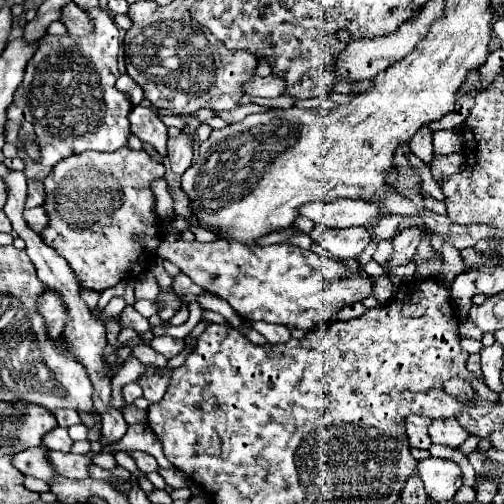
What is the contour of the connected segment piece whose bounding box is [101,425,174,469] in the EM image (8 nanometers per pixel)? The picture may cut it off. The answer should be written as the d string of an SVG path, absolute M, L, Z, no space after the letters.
M130 425L126 435L117 443L110 446L103 446L101 453L112 453L116 451L144 451L150 453L162 469L174 469L174 465L164 457L160 441L150 431L148 425Z

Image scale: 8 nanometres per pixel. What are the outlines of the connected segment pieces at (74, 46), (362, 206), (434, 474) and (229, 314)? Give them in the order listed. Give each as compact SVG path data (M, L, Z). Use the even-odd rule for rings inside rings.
M102 9L88 11L96 29L90 37L44 37L40 41L40 51L32 57L26 67L26 75L22 85L14 95L14 103L8 109L6 121L6 141L18 143L18 127L20 121L28 121L34 125L38 143L42 147L42 161L40 161L40 175L28 175L28 201L26 207L38 207L46 201L44 179L50 175L52 167L70 157L84 153L86 149L96 151L114 151L128 145L130 123L128 113L132 103L114 87L116 79L120 77L116 57L118 57L118 27ZM38 103L44 109L40 111L38 119ZM24 105L30 109L22 109Z
M336 199L332 203L306 203L300 215L324 227L368 227L380 219L380 209L368 199Z
M428 457L428 459L422 459L416 469L426 485L428 497L434 501L452 501L458 489L464 485L458 463L450 459Z
M202 293L202 295L196 297L196 301L198 301L198 305L200 305L202 309L206 309L206 311L216 311L216 313L220 313L222 317L226 317L234 329L240 327L242 317L236 315L236 311L232 311L232 307L228 307L228 303L226 303L224 299L214 297L214 295L210 295L210 293Z

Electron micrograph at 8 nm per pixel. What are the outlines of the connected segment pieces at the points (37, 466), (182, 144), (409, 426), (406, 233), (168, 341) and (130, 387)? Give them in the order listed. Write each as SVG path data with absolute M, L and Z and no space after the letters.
M40 445L40 447L34 447L34 449L28 449L28 451L20 451L14 455L14 467L20 469L24 475L32 475L32 477L38 477L46 483L50 483L54 477L58 477L54 465L50 463L50 457L48 457L50 449L46 445Z
M186 133L176 139L168 139L168 159L174 173L182 175L192 165L192 141Z
M406 419L406 435L410 439L412 447L420 447L420 449L428 449L430 447L430 435L428 435L428 427L430 427L432 419Z
M406 227L406 229L402 229L394 237L394 251L392 251L392 257L390 257L388 265L392 267L392 265L406 265L406 263L410 263L418 243L424 239L424 233L428 233L428 229L420 229L420 227Z
M154 337L150 347L164 355L166 359L172 359L174 355L178 355L184 349L184 339L174 339L174 337Z
M128 383L122 387L122 397L124 397L124 405L132 405L138 397L142 397L142 389L136 383Z

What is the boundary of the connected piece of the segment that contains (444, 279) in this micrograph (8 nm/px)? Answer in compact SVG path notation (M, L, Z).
M450 243L442 245L442 257L444 257L442 259L442 269L440 269L440 275L436 277L436 281L450 287L454 277L460 275L466 265L464 265L464 259L460 257L460 251Z

